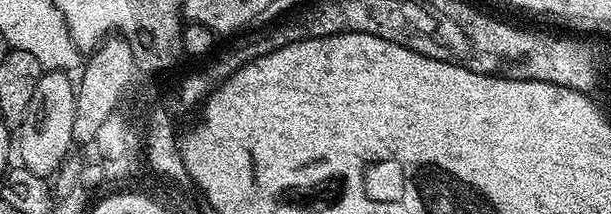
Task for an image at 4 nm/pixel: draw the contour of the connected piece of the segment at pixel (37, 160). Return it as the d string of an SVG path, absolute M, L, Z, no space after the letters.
M47 71L42 74L36 89L32 93L32 101L28 101L28 113L24 113L22 122L16 127L16 155L21 166L32 173L43 177L51 177L57 173L70 151L75 146L73 137L73 114L76 113L75 84L65 71Z

